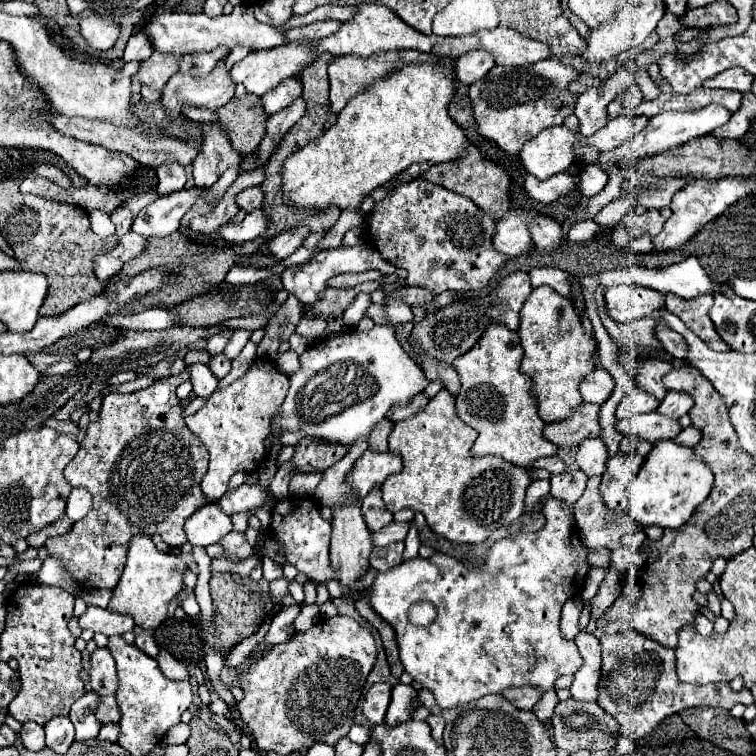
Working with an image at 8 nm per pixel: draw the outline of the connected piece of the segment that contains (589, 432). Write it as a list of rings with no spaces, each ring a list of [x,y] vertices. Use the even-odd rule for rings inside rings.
[[[582,404],[566,420],[546,424],[544,438],[558,444],[558,448],[566,448],[566,446],[572,446],[572,444],[578,446],[586,438],[600,436],[598,410],[600,410],[600,406],[596,406],[596,404]]]

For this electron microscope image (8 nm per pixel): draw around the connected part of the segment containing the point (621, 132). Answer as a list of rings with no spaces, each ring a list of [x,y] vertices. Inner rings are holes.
[[[618,116],[608,120],[608,124],[604,128],[600,128],[594,136],[590,138],[580,138],[584,144],[594,146],[600,152],[608,152],[614,150],[616,146],[628,142],[628,138],[632,138],[634,134],[638,134],[644,124],[648,124],[646,116]]]

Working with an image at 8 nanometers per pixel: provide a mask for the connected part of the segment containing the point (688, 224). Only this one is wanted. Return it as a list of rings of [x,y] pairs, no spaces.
[[[716,178],[716,182],[690,182],[686,188],[672,198],[672,216],[666,220],[662,232],[654,238],[654,250],[676,250],[688,242],[706,222],[720,216],[728,206],[736,204],[740,198],[752,196],[750,182],[744,178]]]

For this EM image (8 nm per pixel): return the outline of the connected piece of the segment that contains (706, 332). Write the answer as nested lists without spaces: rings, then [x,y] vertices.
[[[666,294],[666,310],[680,316],[682,322],[698,336],[702,338],[712,350],[716,352],[724,352],[730,350],[730,346],[718,336],[718,332],[714,330],[712,320],[708,318],[708,312],[712,308],[712,296],[702,294],[700,298],[680,298],[676,294]]]

